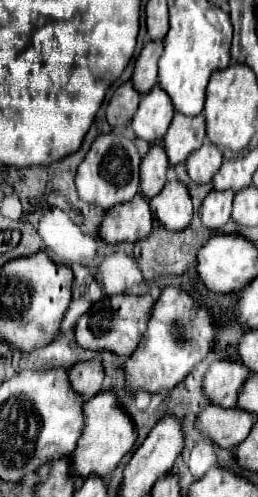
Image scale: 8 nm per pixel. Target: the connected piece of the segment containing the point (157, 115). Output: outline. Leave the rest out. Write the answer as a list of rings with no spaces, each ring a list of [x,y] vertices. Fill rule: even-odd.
[[[154,85],[140,101],[140,107],[132,119],[132,129],[138,139],[160,141],[174,117],[174,105],[170,105],[170,95],[164,95],[162,87]]]

